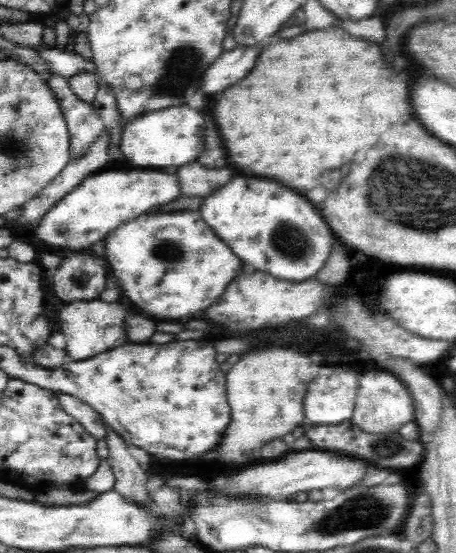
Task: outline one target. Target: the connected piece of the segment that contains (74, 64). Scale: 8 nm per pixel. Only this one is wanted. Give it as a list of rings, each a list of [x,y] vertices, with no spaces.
[[[42,44],[38,49],[40,57],[48,63],[48,67],[52,69],[54,74],[68,79],[70,75],[82,73],[82,71],[96,72],[93,62],[88,62],[81,58],[71,48],[60,49],[56,46],[48,47]]]

